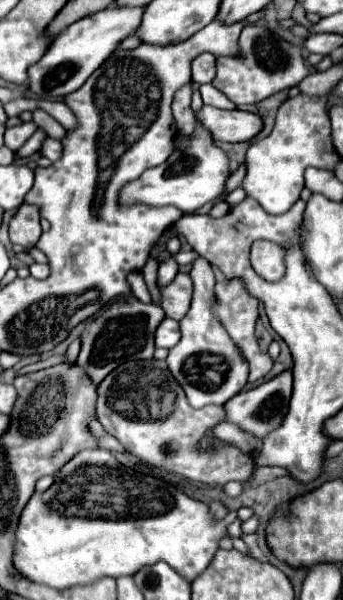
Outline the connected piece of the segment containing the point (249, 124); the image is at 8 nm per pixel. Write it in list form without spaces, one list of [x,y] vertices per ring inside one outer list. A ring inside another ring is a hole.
[[[203,105],[197,113],[197,119],[211,133],[213,141],[223,143],[249,141],[263,129],[263,121],[259,115],[241,109],[223,111],[211,105]]]

